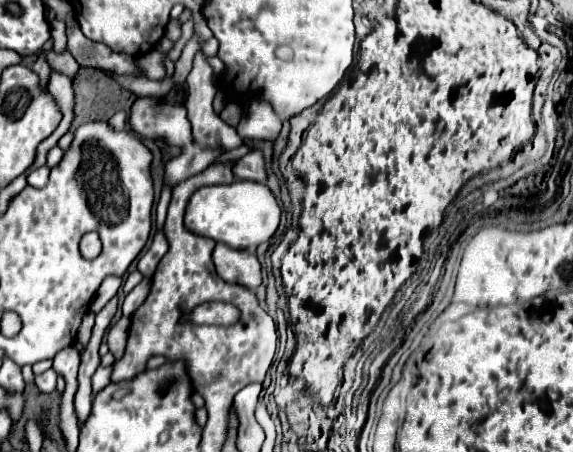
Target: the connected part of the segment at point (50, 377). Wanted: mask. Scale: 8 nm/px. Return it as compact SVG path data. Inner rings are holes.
M48 369L44 371L42 375L36 377L36 387L42 391L42 393L52 393L56 389L56 371L54 369Z

